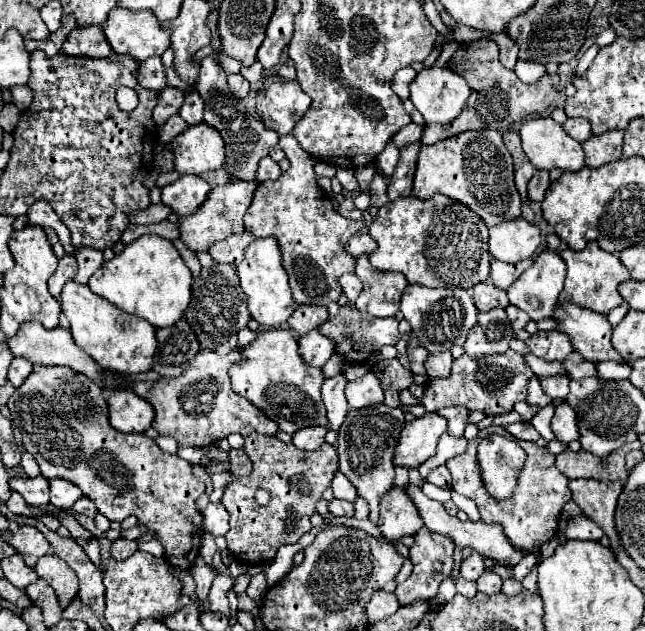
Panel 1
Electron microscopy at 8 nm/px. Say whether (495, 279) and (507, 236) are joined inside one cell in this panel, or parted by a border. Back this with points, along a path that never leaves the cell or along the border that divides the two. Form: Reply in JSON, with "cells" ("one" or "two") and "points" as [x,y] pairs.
{"cells":"two","points":[[493,260],[503,261],[504,263],[519,263],[525,261],[526,259],[533,258]]}

